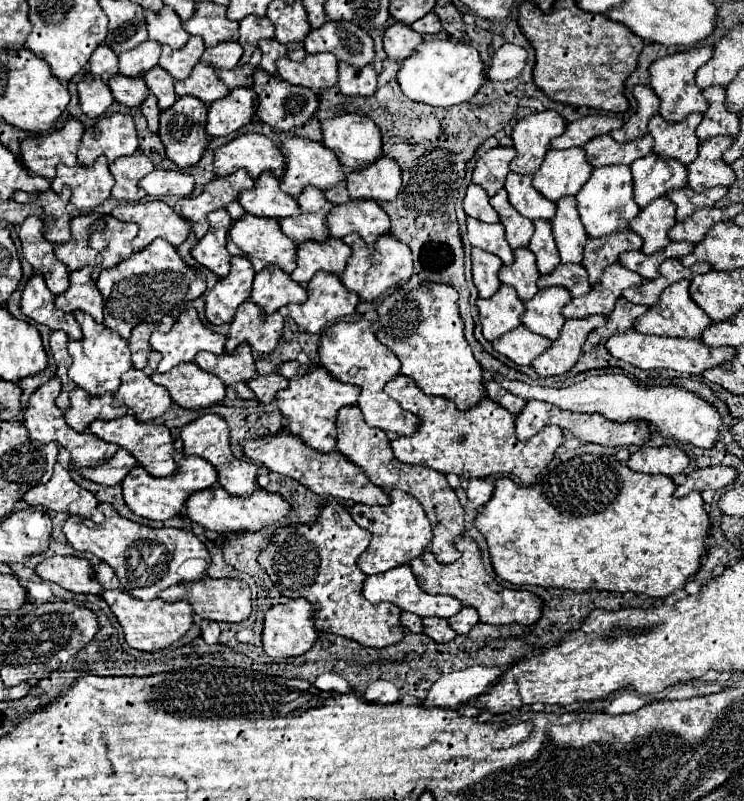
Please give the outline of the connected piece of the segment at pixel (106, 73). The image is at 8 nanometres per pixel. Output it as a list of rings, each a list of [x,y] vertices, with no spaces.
[[[100,45],[92,57],[90,57],[90,71],[98,77],[102,77],[104,81],[108,81],[112,75],[118,73],[118,55],[108,47],[108,45]]]

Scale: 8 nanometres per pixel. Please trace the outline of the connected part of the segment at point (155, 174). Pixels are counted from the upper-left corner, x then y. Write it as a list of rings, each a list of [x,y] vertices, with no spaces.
[[[154,169],[152,173],[140,179],[140,187],[152,197],[162,197],[162,195],[188,197],[194,191],[194,177],[184,171]]]

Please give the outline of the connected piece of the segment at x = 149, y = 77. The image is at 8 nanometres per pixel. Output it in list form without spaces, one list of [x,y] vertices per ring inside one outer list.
[[[154,67],[144,75],[144,81],[148,85],[148,89],[158,97],[158,107],[164,111],[168,107],[172,107],[172,103],[176,101],[176,91],[172,85],[172,77],[168,71],[164,71],[162,67]]]

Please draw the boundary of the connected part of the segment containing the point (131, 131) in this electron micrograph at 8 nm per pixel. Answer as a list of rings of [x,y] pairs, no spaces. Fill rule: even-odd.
[[[112,113],[96,121],[90,129],[86,129],[82,143],[78,147],[78,161],[82,165],[92,165],[96,157],[106,155],[108,161],[112,163],[118,157],[132,155],[136,149],[138,137],[132,117]]]

